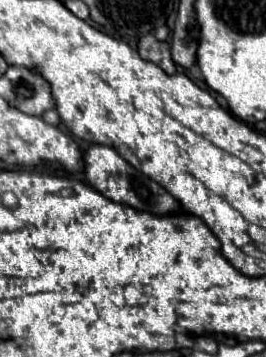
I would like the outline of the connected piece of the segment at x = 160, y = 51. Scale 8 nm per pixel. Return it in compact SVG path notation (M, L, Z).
M144 35L138 41L138 53L142 59L156 63L158 67L162 67L168 75L176 73L176 65L170 57L170 45L168 41L158 41L154 35Z

